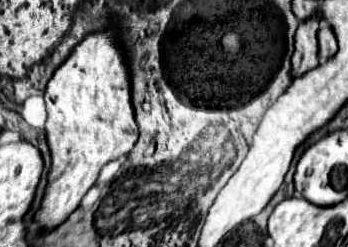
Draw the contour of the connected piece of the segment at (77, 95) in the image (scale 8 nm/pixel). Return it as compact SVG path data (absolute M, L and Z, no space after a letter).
M108 29L104 33L88 35L82 43L76 45L72 55L60 65L50 79L46 93L46 143L50 149L50 171L48 171L48 185L40 209L34 215L34 221L42 231L52 231L68 219L68 215L78 207L82 197L88 189L96 183L102 167L122 155L128 155L138 139L138 125L132 113L130 101L130 71L124 61L124 49L116 39L116 29Z

